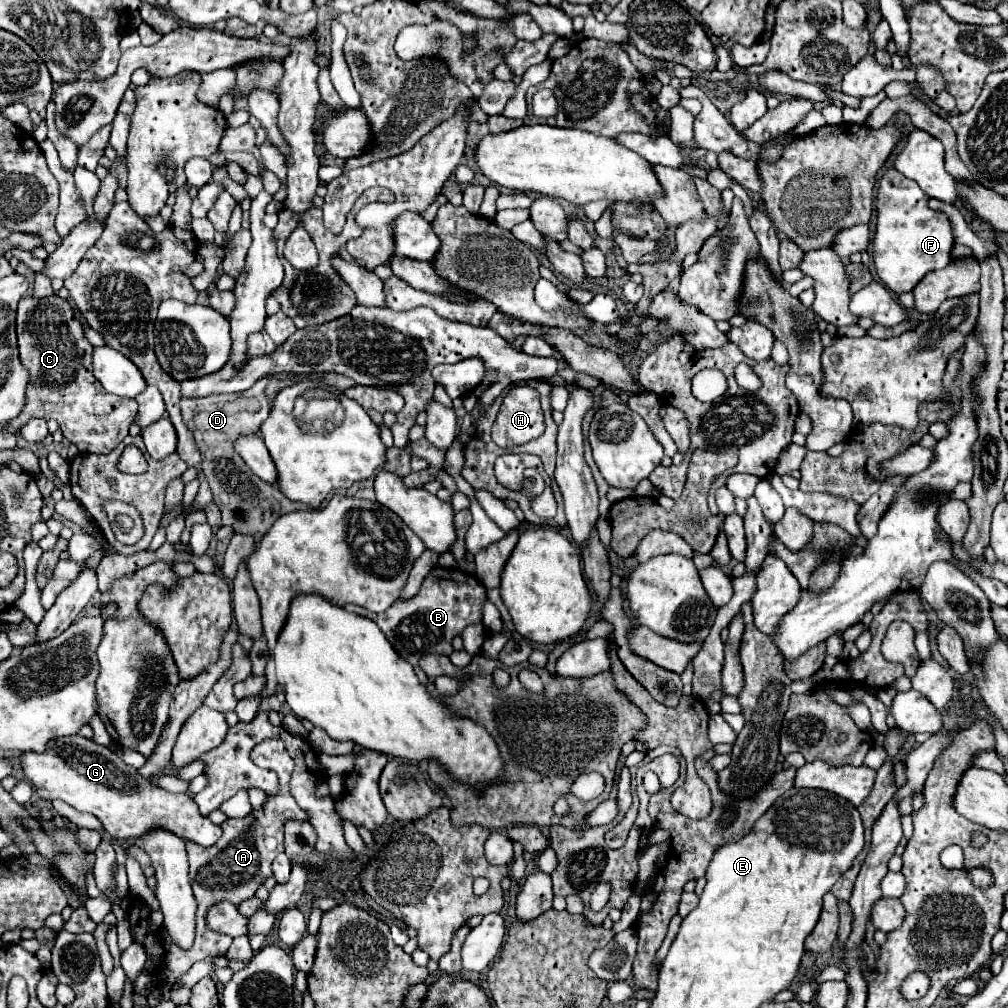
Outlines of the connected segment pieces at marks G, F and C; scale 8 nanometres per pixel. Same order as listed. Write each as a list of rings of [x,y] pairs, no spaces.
[[[79,734],[55,738],[45,752],[21,754],[21,770],[25,780],[43,800],[63,800],[79,812],[89,812],[99,818],[105,832],[115,840],[139,838],[153,826],[175,832],[201,846],[211,846],[221,836],[221,828],[207,816],[199,814],[197,804],[189,794],[171,794],[153,782],[145,780],[133,766],[127,766],[115,752]]]
[[[889,168],[877,190],[877,224],[873,238],[873,262],[879,280],[895,294],[911,292],[915,284],[929,272],[941,270],[951,262],[951,248],[955,244],[951,222],[945,214],[935,212],[927,204],[929,196],[909,182],[901,172]]]
[[[25,296],[17,310],[17,340],[21,364],[29,370],[29,386],[25,394],[25,410],[9,422],[19,428],[29,418],[55,418],[61,428],[81,428],[81,452],[109,454],[129,432],[137,414],[131,398],[119,398],[103,390],[91,374],[93,346],[83,334],[83,326],[67,300],[49,296]]]

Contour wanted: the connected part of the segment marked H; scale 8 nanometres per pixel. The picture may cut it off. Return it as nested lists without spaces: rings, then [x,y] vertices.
[[[513,386],[503,398],[493,424],[493,442],[501,448],[527,444],[545,430],[539,392],[531,386]]]

